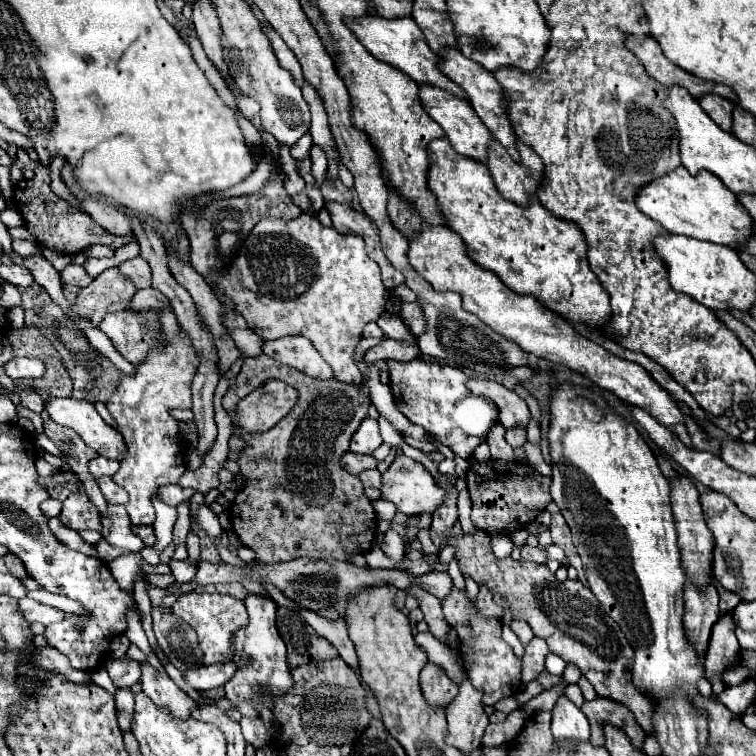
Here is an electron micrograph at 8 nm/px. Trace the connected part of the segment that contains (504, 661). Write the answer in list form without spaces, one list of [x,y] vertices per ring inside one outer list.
[[[452,588],[452,594],[442,600],[442,610],[446,622],[456,628],[460,638],[460,660],[464,664],[464,670],[476,689],[482,689],[482,700],[485,705],[494,705],[500,698],[510,696],[510,688],[520,686],[520,660],[514,656],[512,648],[502,640],[500,636],[500,618],[482,618],[476,612],[474,602],[468,604],[466,592]]]

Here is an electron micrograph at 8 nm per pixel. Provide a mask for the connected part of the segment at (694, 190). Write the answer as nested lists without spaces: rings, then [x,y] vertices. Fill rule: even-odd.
[[[680,166],[680,170],[650,182],[650,186],[644,186],[636,204],[646,216],[660,222],[670,234],[716,242],[720,246],[730,246],[736,252],[742,252],[740,248],[744,242],[748,242],[754,230],[754,220],[738,198],[726,190],[718,176],[704,170],[698,176],[690,176],[688,170]]]

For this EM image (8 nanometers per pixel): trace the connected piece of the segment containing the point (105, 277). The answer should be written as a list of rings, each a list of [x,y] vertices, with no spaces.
[[[108,268],[96,276],[90,286],[82,288],[74,302],[74,310],[78,316],[88,318],[94,326],[98,326],[106,314],[126,310],[136,290],[134,282],[118,268]]]

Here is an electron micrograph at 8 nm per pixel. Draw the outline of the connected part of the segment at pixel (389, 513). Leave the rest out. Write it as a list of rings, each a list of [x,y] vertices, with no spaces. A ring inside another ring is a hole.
[[[376,500],[376,502],[372,502],[372,508],[374,508],[374,512],[376,512],[376,516],[380,518],[380,520],[392,520],[394,518],[394,514],[396,514],[396,506],[392,504],[392,502],[386,502],[386,500]]]

